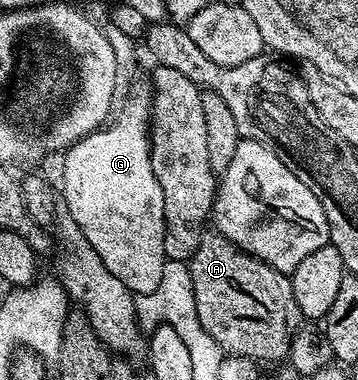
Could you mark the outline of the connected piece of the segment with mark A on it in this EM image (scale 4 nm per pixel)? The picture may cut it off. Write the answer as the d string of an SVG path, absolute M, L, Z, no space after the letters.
M215 229L205 230L202 241L198 241L194 257L187 260L187 265L190 281L194 285L194 305L198 309L198 319L202 321L202 329L214 337L221 352L244 355L247 359L257 361L287 360L294 333L302 325L302 316L298 301L294 301L292 280L285 272L274 269L261 259L255 259Z

